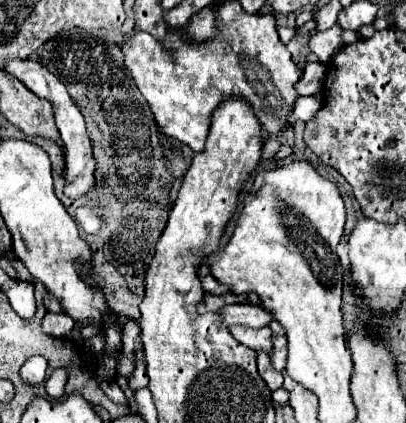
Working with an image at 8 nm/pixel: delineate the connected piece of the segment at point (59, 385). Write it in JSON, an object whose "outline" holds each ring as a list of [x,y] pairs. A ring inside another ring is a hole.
{"outline":[[[63,368],[55,370],[51,374],[51,378],[45,382],[45,388],[47,388],[47,394],[51,398],[63,398],[65,394],[65,380],[67,380],[67,372]]]}

